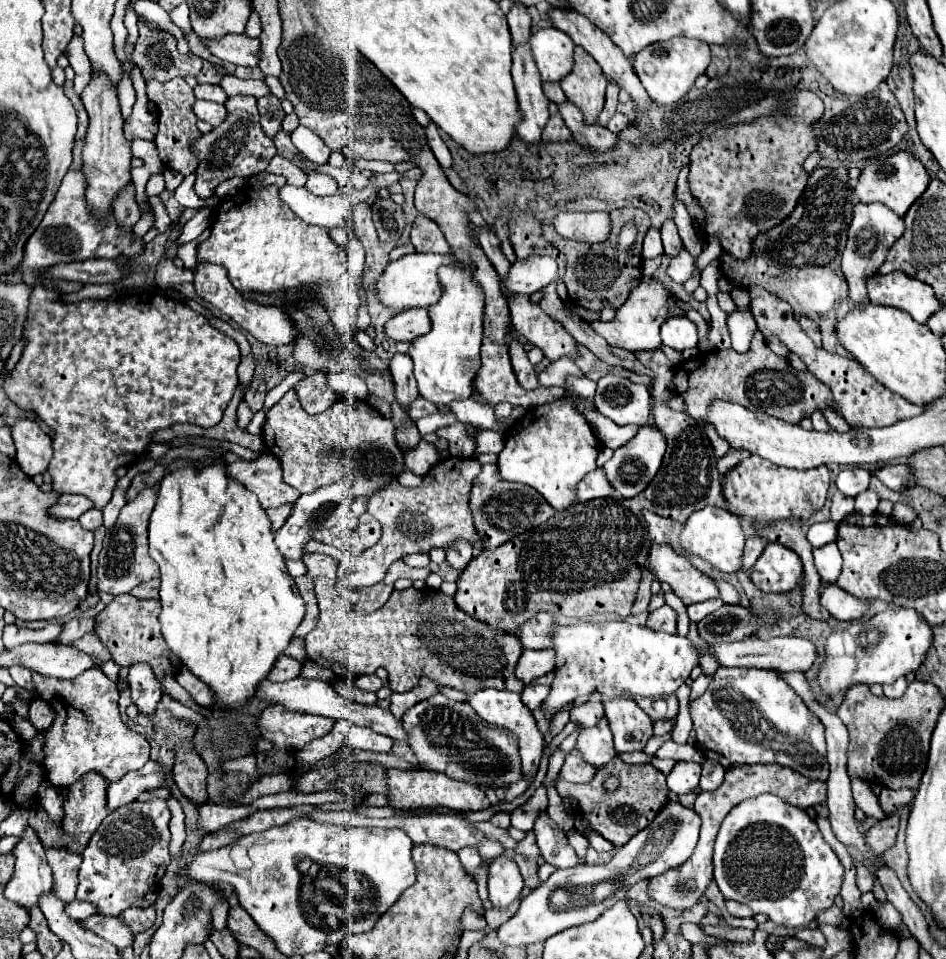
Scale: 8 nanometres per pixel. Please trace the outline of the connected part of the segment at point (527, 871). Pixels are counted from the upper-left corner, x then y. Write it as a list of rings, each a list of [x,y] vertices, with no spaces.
[[[529,832],[526,835],[525,840],[517,842],[517,848],[513,850],[515,854],[515,860],[517,860],[517,866],[521,870],[521,876],[525,880],[525,886],[535,890],[541,886],[541,880],[539,880],[539,858],[541,858],[541,852],[537,848],[536,837],[533,832]]]

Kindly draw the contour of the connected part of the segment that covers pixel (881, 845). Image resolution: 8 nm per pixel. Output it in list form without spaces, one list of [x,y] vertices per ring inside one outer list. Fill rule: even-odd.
[[[895,812],[891,816],[887,816],[885,820],[877,822],[869,832],[867,832],[867,844],[871,846],[871,850],[881,856],[885,850],[889,850],[895,840],[897,840],[897,832],[899,832],[899,822],[901,816]]]

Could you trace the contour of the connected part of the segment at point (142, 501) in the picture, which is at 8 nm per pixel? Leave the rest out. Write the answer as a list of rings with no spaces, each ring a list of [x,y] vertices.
[[[159,482],[155,486],[149,486],[147,490],[141,490],[137,498],[127,502],[127,506],[121,510],[117,524],[111,530],[107,530],[103,540],[103,550],[99,552],[99,568],[97,568],[97,578],[99,578],[97,586],[101,592],[119,596],[129,592],[137,584],[159,576],[159,566],[155,566],[153,558],[149,558],[147,552],[147,526],[149,526],[149,516],[157,502],[157,492],[159,492]]]

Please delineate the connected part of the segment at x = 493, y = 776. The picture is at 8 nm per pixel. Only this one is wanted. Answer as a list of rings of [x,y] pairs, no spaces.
[[[435,694],[409,708],[403,714],[403,726],[409,734],[407,742],[425,770],[443,772],[481,788],[507,788],[521,780],[521,758],[517,754],[515,734],[487,726],[479,714],[471,708],[467,710],[467,702],[455,702],[443,694]]]

